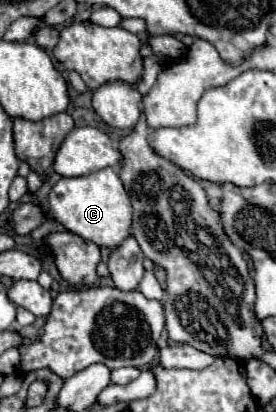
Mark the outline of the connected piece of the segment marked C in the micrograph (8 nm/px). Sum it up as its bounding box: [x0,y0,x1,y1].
[48,167,132,249]

